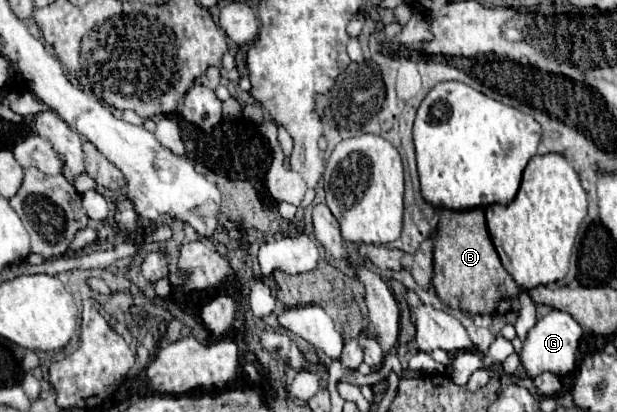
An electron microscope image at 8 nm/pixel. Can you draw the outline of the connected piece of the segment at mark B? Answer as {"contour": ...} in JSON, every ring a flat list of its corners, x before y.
{"contour":[[438,209,438,215,440,223,436,231,432,285,444,305,470,315,490,315,496,311,502,297,518,297,522,291,526,291,502,267,500,257,488,235,482,209]]}

